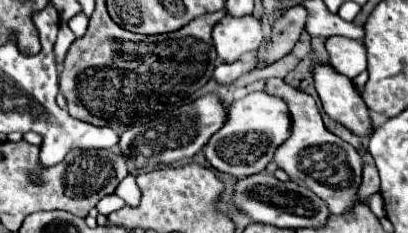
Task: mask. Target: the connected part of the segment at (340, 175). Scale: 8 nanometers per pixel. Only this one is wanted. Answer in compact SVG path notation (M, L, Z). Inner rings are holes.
M267 78L265 92L281 98L289 106L293 120L291 136L275 150L273 162L289 174L291 182L313 190L321 200L325 200L331 214L343 214L345 210L349 210L357 202L355 194L361 184L363 162L357 150L323 126L321 112L311 94L301 94L301 90L293 90L293 86L283 82L281 78Z

